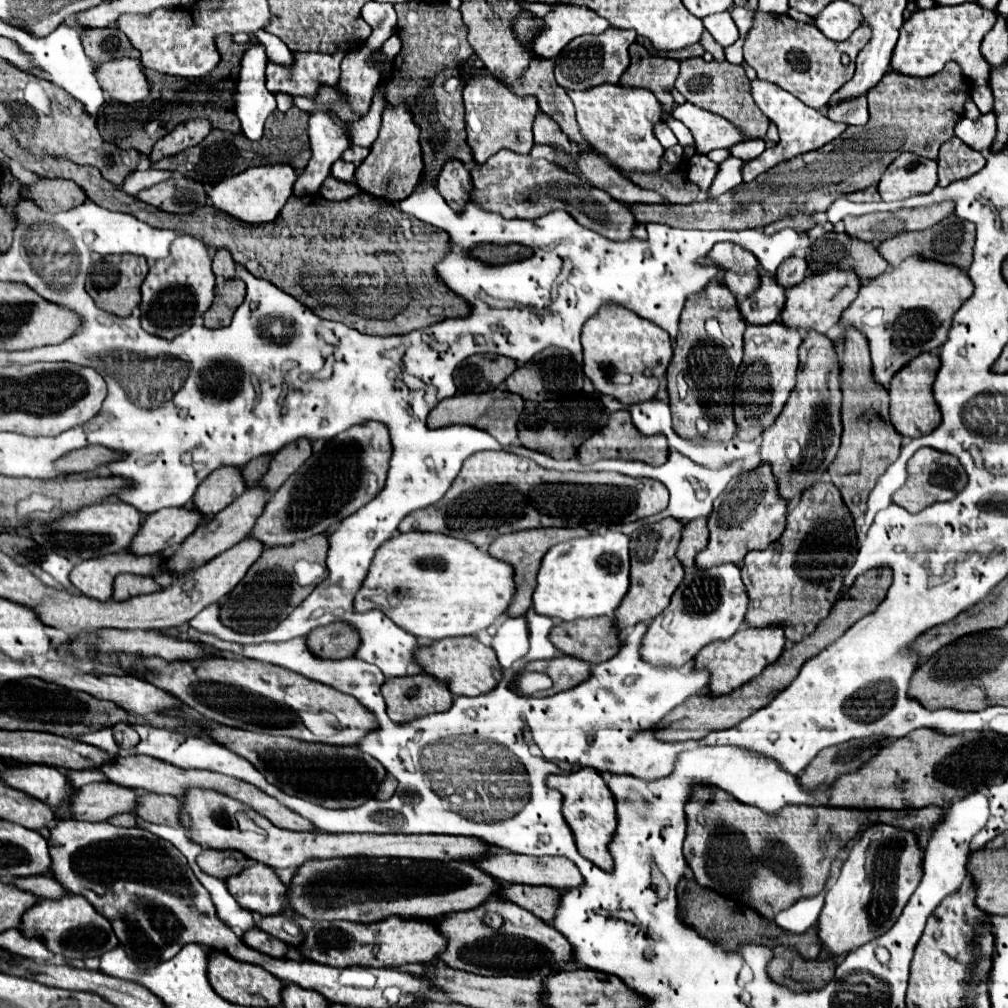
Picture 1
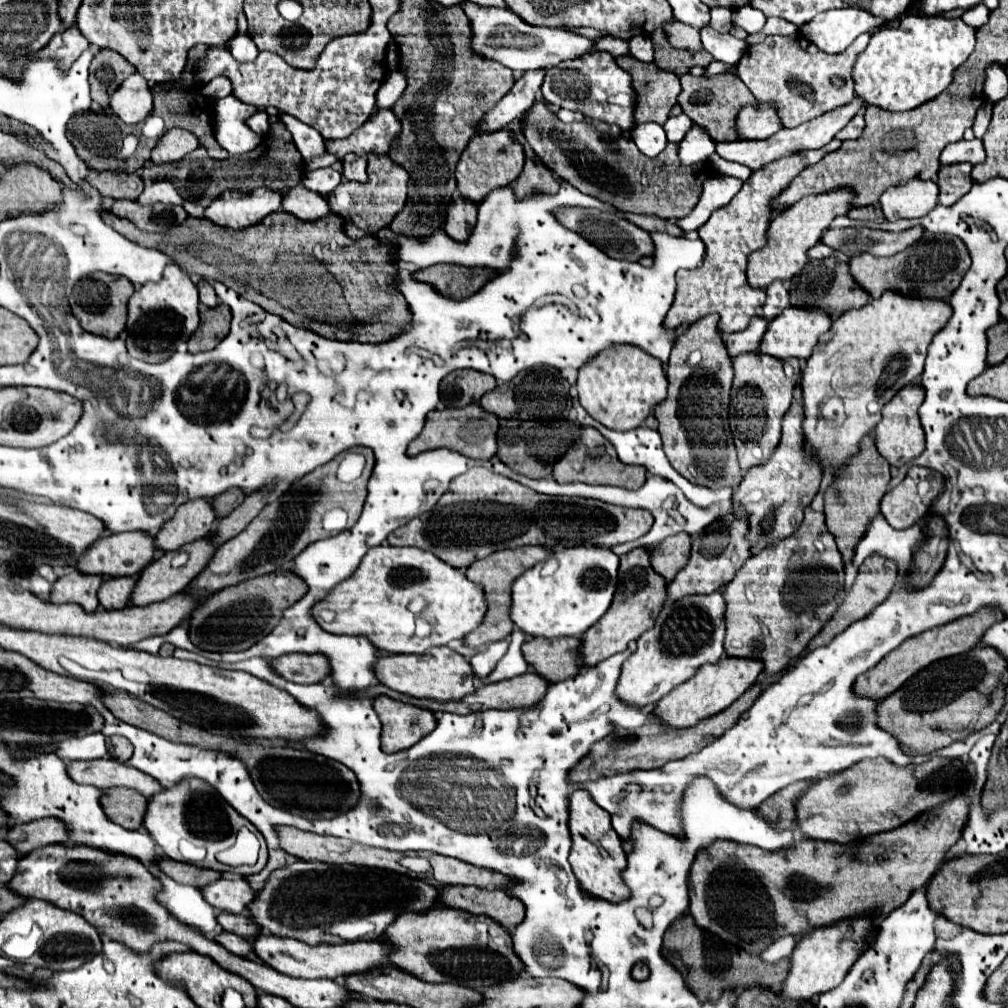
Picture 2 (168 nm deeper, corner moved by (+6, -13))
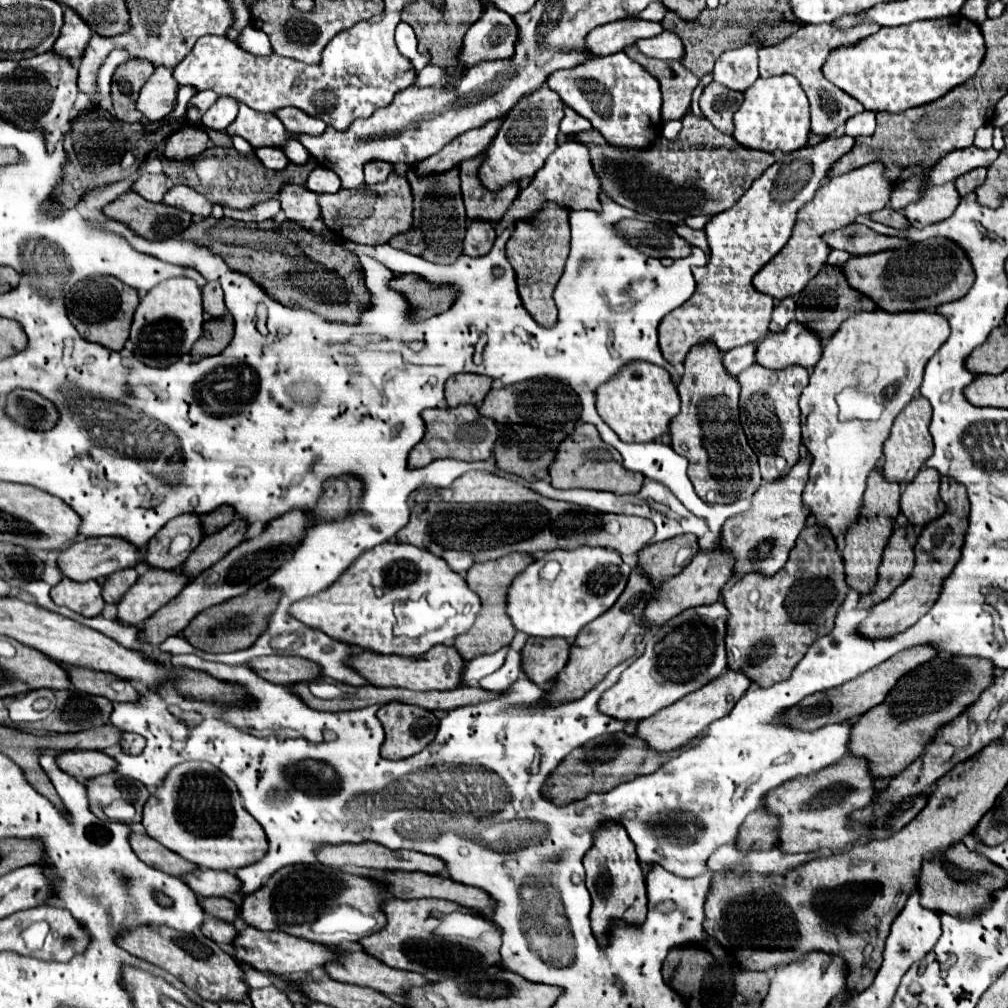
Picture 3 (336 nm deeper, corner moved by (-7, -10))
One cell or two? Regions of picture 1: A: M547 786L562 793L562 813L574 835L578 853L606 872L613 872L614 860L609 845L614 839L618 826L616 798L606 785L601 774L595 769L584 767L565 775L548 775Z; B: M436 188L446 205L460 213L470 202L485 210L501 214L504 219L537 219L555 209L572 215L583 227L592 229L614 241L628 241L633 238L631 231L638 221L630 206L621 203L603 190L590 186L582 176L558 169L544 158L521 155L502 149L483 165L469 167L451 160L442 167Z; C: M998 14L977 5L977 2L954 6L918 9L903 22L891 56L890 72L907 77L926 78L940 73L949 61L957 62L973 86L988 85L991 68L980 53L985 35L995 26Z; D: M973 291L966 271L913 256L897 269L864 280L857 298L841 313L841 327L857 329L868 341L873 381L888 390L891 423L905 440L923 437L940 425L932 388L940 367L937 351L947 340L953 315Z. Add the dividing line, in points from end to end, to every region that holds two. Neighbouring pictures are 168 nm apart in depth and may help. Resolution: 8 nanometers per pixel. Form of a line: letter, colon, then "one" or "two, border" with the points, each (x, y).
A: one
B: two, border (470, 169), (469, 177), (472, 181), (472, 188), (469, 192), (470, 201)
C: one
D: two, border (936, 353), (921, 352), (915, 356), (891, 378), (888, 389)

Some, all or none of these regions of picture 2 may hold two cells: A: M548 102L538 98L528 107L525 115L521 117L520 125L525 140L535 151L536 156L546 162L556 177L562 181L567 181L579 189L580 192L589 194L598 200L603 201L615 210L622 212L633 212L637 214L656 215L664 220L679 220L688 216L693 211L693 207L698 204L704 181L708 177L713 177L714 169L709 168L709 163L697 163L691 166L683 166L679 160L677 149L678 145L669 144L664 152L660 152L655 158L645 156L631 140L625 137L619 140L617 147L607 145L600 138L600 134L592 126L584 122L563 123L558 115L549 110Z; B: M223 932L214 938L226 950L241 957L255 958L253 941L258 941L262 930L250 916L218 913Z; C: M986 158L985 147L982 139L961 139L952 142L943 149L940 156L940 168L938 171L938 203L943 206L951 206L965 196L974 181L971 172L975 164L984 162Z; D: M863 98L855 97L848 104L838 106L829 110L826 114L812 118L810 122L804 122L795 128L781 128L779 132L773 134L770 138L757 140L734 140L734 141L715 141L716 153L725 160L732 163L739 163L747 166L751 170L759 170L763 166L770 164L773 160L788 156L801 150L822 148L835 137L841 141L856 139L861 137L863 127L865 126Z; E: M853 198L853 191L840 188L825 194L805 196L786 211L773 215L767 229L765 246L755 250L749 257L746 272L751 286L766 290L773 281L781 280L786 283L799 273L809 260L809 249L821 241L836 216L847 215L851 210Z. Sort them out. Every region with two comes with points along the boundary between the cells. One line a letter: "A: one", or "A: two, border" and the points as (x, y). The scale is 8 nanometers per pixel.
A: one
B: two, border (223, 931), (230, 931), (252, 942)
C: two, border (940, 165), (968, 162), (972, 166)
D: two, border (862, 110), (848, 122), (836, 136)
E: one

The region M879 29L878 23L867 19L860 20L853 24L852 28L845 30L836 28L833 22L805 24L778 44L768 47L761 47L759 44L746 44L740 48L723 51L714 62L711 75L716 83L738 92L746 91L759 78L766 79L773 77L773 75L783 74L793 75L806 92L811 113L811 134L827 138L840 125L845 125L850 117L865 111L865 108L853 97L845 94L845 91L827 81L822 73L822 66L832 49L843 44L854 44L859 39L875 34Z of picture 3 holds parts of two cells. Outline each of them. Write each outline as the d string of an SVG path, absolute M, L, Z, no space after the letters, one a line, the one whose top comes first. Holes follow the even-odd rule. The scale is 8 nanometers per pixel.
M863 19L853 24L852 28L841 30L835 27L833 22L818 24L805 24L799 27L788 38L784 38L778 44L761 47L758 50L759 78L766 79L773 75L789 74L798 79L802 89L806 92L811 113L811 134L813 136L827 138L846 121L858 113L865 111L861 103L856 102L853 97L845 94L845 91L833 86L827 81L822 73L822 66L829 52L843 44L854 44L859 39L875 34L880 29L878 23Z
M746 44L740 48L723 51L712 66L713 81L732 91L746 91L759 79L759 49L759 44Z

